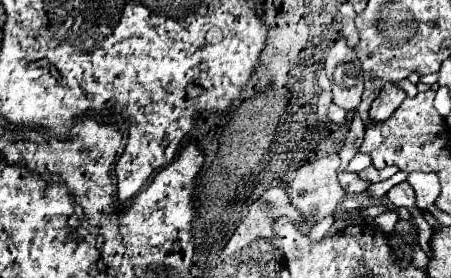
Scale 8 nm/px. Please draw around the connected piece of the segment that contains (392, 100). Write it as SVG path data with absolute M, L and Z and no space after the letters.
M387 83L381 89L381 93L377 95L377 99L373 101L373 107L369 111L371 119L373 121L389 119L391 113L405 101L405 97L407 97L407 93L401 87L397 87L397 83Z

